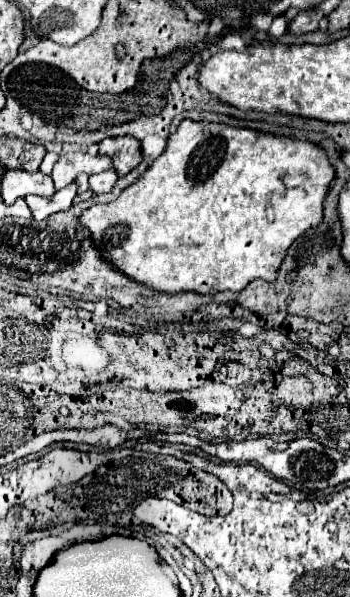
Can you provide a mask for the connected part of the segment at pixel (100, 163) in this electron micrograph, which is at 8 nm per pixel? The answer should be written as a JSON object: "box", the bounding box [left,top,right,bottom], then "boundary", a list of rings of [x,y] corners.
{"box":[51,148,111,190],"boundary":[[[89,148],[87,152],[67,152],[67,154],[59,156],[57,164],[53,166],[51,178],[53,178],[55,190],[61,190],[83,172],[99,174],[109,168],[111,168],[111,160],[95,154],[95,148]]]}

